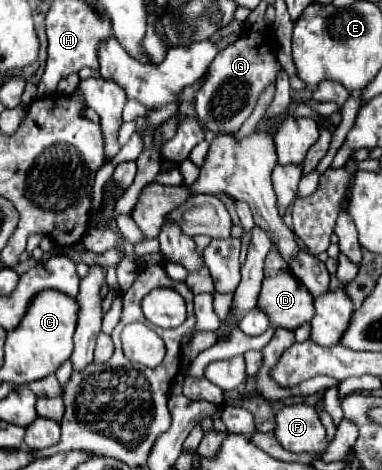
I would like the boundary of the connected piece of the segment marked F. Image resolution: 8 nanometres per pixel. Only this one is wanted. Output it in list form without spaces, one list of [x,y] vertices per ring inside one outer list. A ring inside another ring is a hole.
[[[294,404],[286,406],[276,414],[274,430],[280,446],[288,452],[318,452],[324,454],[328,448],[326,430],[312,406]]]

